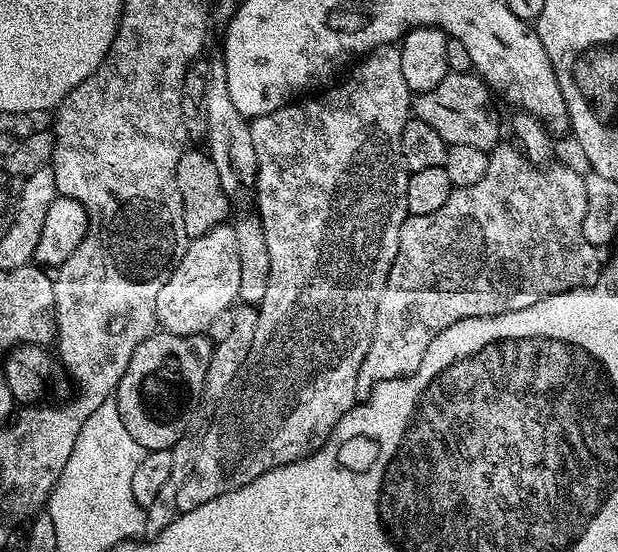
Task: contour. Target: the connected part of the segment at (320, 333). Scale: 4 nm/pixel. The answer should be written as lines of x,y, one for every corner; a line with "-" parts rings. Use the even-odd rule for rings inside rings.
393,44
379,45
376,49
369,51
344,77
336,83
338,86
334,90
322,89
318,93
322,93
318,98
302,97
267,116
259,116
250,121
251,144
255,144
257,157
255,213
263,224
267,253
271,255
267,296
263,296
257,310
255,341
251,344
251,352
247,352
247,360
243,360
243,368
239,368
239,376
231,380
227,392
221,401
216,403
214,410
217,411
214,412
205,435
200,435
199,438
193,474
187,476
187,480
183,480
183,488
179,488
179,496
175,496
175,504
182,514
191,512
199,508
199,504
207,504
227,492
235,492
243,488
243,484
251,484
251,480
259,480
263,472
271,472
283,464
291,464
295,460
314,454
329,439
335,424
339,424
341,417
359,401
357,397
359,368
367,356
367,348
373,339
375,308
379,304
379,296
385,287
391,264
395,260
395,252
399,248
399,228
405,223
407,217
407,180
410,171
406,170
401,162
399,136
403,132
403,124
407,124
411,117
411,91
407,80
403,80
400,49

